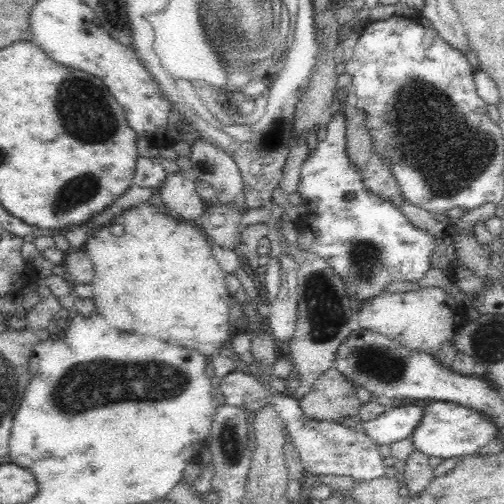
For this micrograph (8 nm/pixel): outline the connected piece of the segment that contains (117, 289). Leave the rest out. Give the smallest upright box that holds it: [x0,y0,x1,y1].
[83,200,234,357]

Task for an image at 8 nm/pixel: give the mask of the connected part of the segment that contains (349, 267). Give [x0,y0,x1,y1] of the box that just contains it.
[296,105,437,303]

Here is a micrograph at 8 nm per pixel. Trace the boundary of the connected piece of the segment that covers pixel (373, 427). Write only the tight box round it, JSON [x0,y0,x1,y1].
[360,405,424,446]

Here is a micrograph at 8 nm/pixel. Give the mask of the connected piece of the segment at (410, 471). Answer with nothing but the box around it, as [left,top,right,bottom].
[403,449,435,501]

